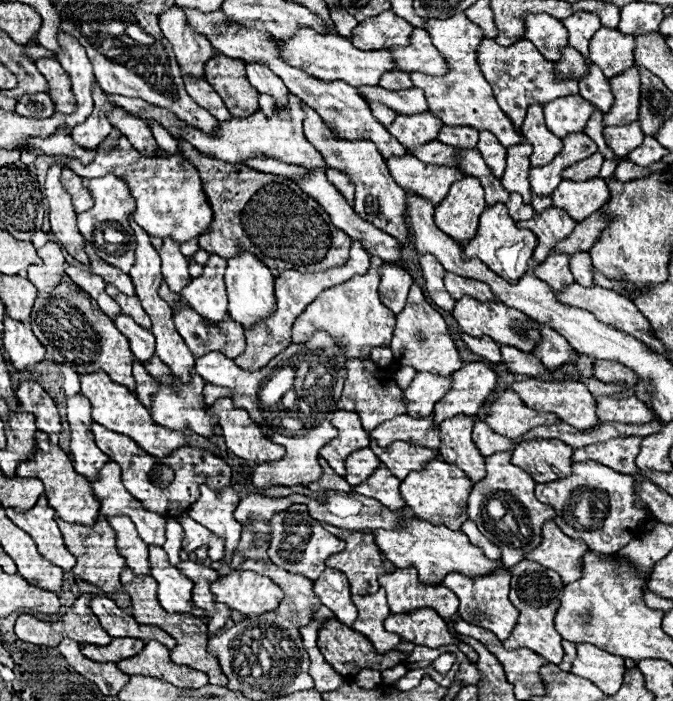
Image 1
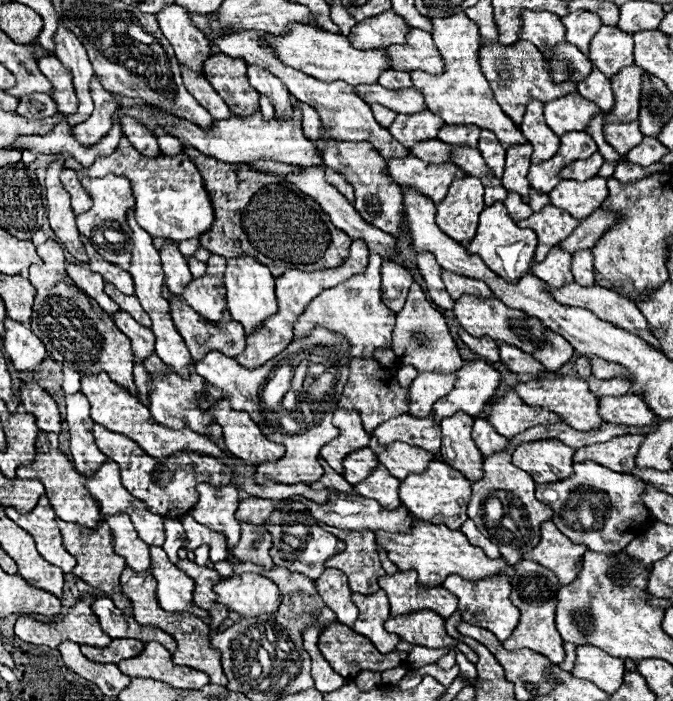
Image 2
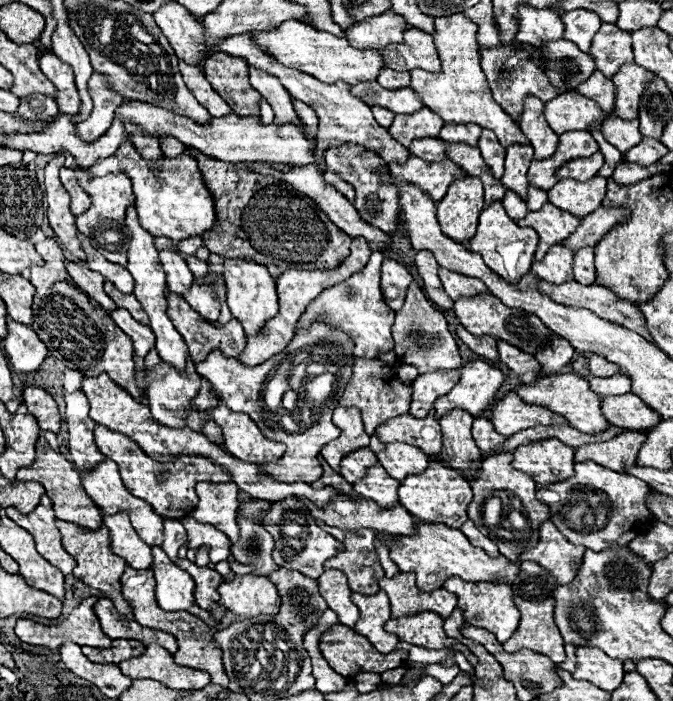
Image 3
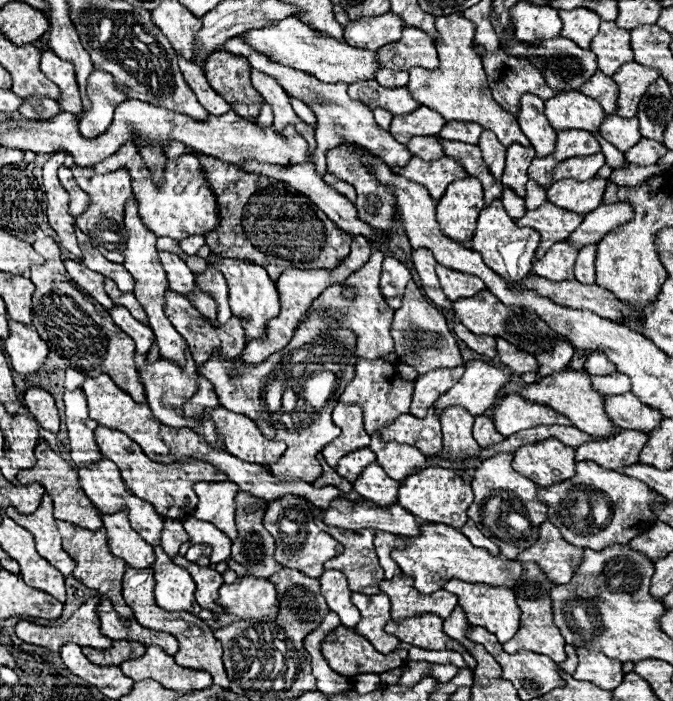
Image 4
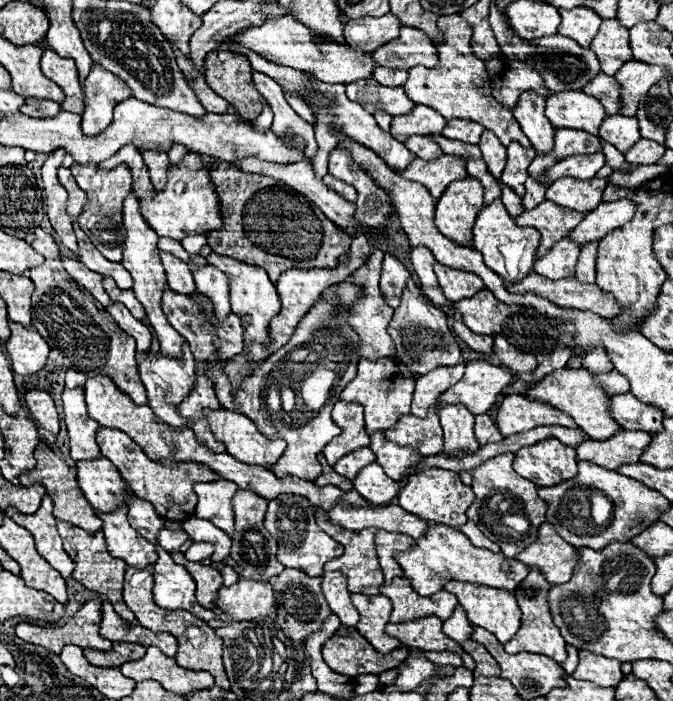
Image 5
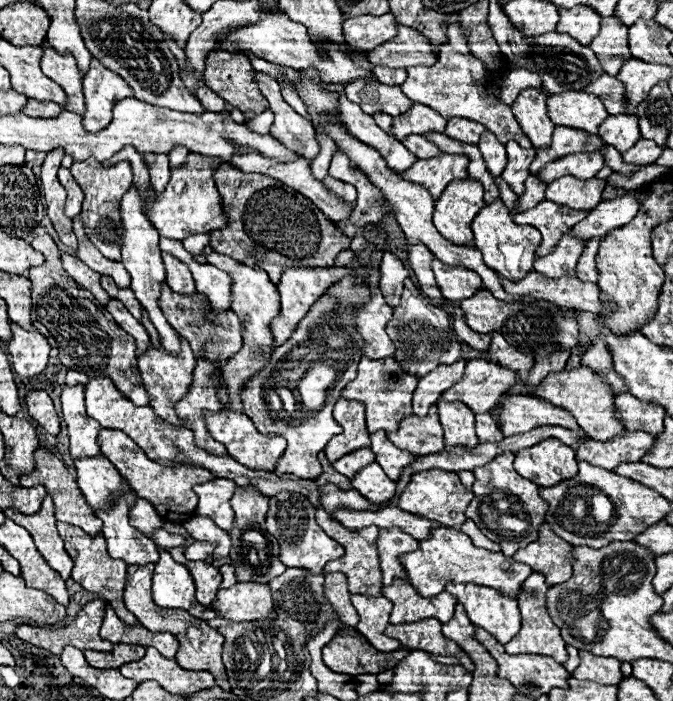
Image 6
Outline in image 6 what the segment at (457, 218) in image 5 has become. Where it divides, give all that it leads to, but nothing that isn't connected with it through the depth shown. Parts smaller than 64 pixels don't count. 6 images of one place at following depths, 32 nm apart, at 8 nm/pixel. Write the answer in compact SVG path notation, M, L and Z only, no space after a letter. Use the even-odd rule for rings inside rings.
M472 178L450 182L450 186L446 186L434 208L434 226L446 240L460 246L472 244L474 236L470 224L484 208L482 194L482 184L474 182Z

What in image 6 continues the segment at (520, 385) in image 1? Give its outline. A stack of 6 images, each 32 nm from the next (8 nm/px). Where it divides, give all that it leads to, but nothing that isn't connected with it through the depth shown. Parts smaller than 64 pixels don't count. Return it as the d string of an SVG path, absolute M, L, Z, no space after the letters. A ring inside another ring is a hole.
M574 368L570 372L562 370L562 372L548 374L544 378L544 382L534 388L532 396L544 398L544 400L548 400L556 406L562 406L562 408L570 410L572 416L576 418L576 422L586 432L586 436L592 438L592 440L602 440L604 442L604 440L610 440L610 438L616 438L616 436L622 436L622 434L628 432L616 416L612 388L600 378L600 374L596 374L590 368Z

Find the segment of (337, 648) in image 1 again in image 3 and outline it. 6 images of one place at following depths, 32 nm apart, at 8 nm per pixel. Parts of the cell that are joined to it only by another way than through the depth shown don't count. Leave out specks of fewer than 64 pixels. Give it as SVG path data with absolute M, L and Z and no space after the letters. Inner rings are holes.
M336 624L334 630L326 632L320 640L320 650L324 654L324 658L328 660L328 664L342 676L346 678L352 678L360 672L386 672L386 670L392 670L392 668L398 668L398 666L404 666L406 658L408 658L408 652L406 650L394 650L392 654L381 654L372 646L366 638L362 638L360 634L356 634L352 628L348 626L342 626L342 624Z

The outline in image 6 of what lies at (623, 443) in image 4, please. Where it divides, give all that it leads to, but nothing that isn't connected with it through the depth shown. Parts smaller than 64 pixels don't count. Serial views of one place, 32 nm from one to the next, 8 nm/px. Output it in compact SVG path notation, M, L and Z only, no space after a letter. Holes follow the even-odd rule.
M630 432L608 442L586 440L578 446L578 460L586 460L604 470L614 470L622 462L640 462L644 454L654 446L654 436L642 432Z

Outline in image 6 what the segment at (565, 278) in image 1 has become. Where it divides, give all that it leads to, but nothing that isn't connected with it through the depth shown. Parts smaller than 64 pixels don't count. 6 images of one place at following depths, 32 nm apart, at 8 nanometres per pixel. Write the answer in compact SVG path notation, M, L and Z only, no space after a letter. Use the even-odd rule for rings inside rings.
M566 232L558 246L534 260L534 270L548 276L548 278L560 278L560 276L574 276L576 274L576 262L586 248L586 242L580 238L574 238L572 232Z

